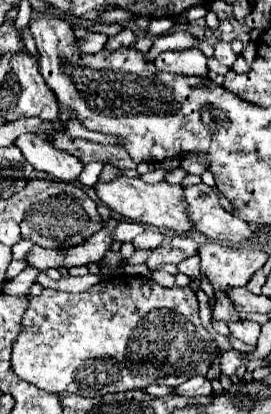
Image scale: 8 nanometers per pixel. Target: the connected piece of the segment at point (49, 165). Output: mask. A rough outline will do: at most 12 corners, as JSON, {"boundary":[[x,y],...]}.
{"boundary":[[38,134],[16,140],[24,158],[58,182],[78,184],[84,164]]}

